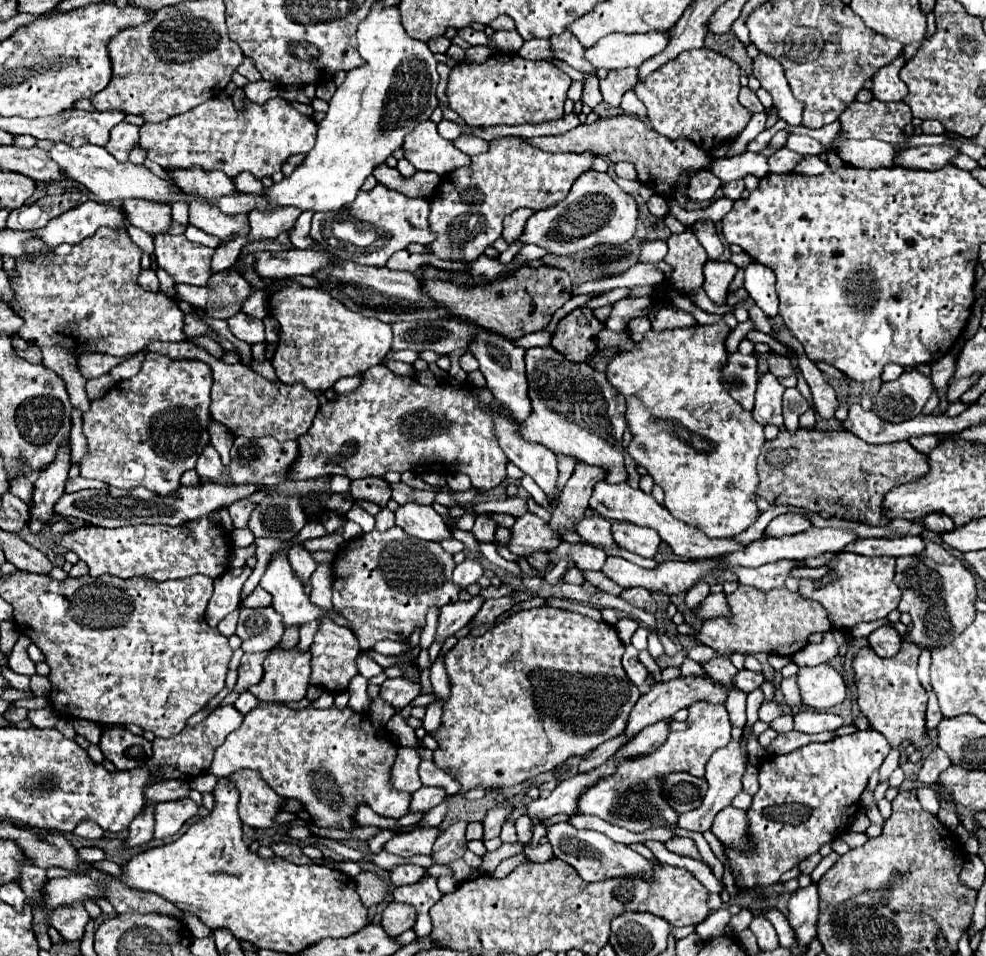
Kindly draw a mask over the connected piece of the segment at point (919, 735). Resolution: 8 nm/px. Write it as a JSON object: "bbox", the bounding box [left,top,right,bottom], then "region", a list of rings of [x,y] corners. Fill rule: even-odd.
{"bbox":[854,640,930,750],"region":[[[908,640],[894,658],[880,658],[874,650],[864,648],[854,658],[854,674],[858,686],[858,706],[868,718],[870,726],[886,736],[890,746],[898,748],[904,740],[914,744],[916,750],[928,750],[930,740],[926,732],[926,690],[916,678],[920,648]]]}

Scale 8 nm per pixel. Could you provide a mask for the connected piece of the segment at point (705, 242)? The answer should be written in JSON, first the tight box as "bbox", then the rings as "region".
{"bbox":[696,222,724,260],"region":[[[696,222],[696,234],[698,234],[698,240],[702,240],[702,246],[704,250],[708,252],[708,258],[710,260],[718,260],[724,252],[724,246],[718,238],[718,232],[714,226],[710,226],[710,222]]]}

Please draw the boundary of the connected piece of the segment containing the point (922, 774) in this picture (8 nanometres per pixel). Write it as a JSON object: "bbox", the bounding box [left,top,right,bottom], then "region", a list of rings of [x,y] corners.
{"bbox":[918,747,952,784],"region":[[[939,747],[932,748],[929,754],[924,758],[922,770],[918,772],[918,782],[922,784],[934,784],[948,766],[952,764],[949,756]]]}

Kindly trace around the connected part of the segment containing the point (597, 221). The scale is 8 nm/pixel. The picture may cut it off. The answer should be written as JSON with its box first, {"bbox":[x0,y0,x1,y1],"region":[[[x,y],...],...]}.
{"bbox":[516,170,638,256],"region":[[[588,170],[578,176],[568,198],[554,206],[548,206],[546,210],[534,212],[516,242],[536,244],[540,248],[546,248],[550,254],[570,256],[590,250],[598,244],[620,246],[628,242],[636,232],[636,220],[638,220],[636,200],[630,194],[622,192],[608,172]]]}

